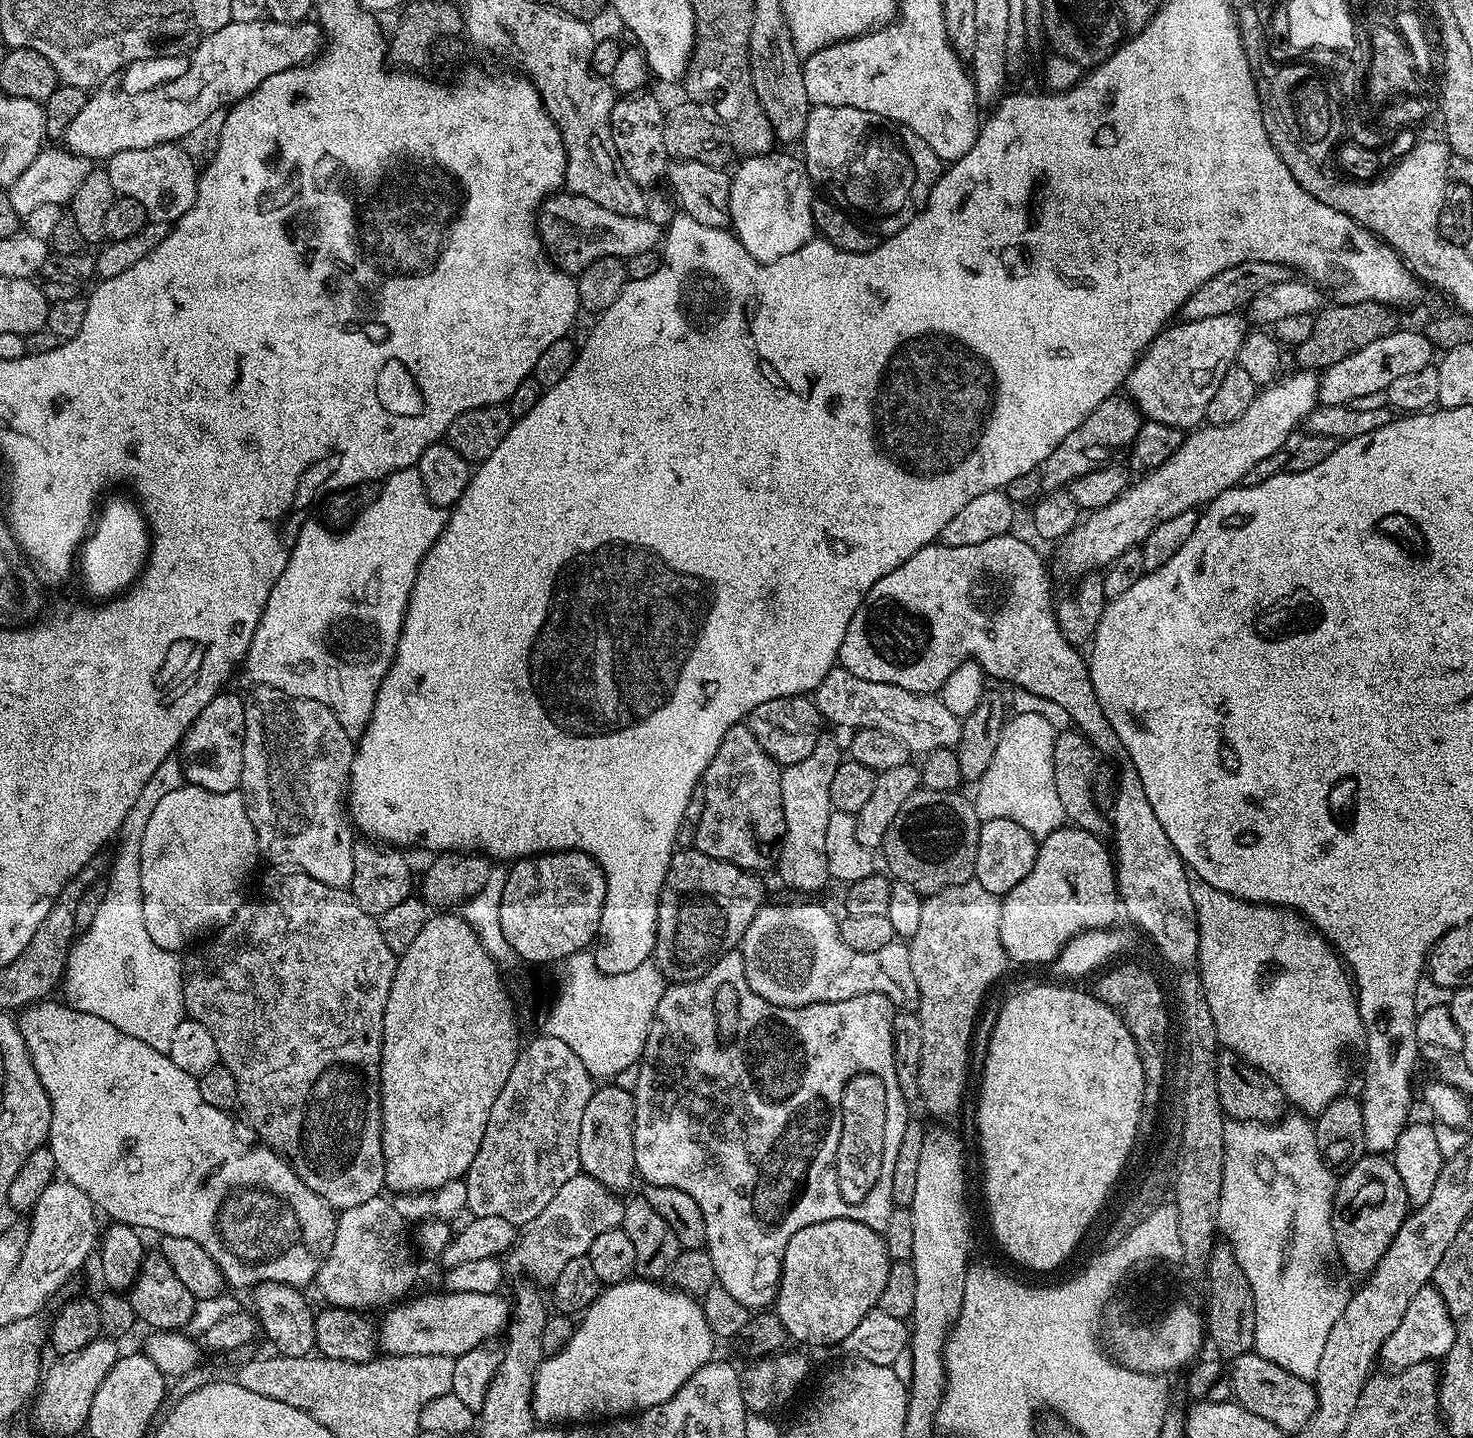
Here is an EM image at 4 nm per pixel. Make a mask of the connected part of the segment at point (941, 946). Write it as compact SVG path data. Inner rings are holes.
M970 879L965 884L950 886L941 892L935 892L932 896L923 897L922 923L919 924L917 932L907 941L908 953L910 954L910 970L914 973L914 982L918 982L918 994L920 995L920 1007L915 1014L920 1019L922 1028L922 1066L918 1066L918 1097L919 1103L924 1103L924 1108L932 1116L952 1116L960 1108L960 1103L964 1100L964 1087L968 1084L968 1043L972 1040L972 1027L976 1024L976 1011L980 1008L980 1003L984 1000L984 995L988 992L988 987L999 978L1004 972L1004 967L1009 967L1010 961L1002 946L1002 938L998 934L998 922L1000 921L1000 900L990 894L975 879Z

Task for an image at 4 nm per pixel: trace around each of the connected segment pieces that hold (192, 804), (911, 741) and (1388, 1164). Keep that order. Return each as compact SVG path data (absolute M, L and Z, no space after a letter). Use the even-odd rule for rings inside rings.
M185 783L178 790L166 794L150 822L146 822L146 834L142 834L140 869L142 870L142 918L150 938L162 950L179 953L191 940L203 932L215 933L228 925L244 904L248 879L258 861L258 838L248 817L244 798L239 791L211 792Z
M839 666L822 678L814 693L814 703L827 723L829 720L847 730L882 730L890 734L890 738L898 738L912 754L955 749L960 737L961 717L950 714L950 710L942 706L939 695L902 690L902 686L890 686L886 682L866 682L866 678L858 678L858 674L850 674L850 670Z
M1365 1154L1347 1165L1345 1172L1348 1173L1336 1181L1336 1193L1332 1199L1332 1243L1335 1255L1340 1255L1345 1270L1352 1276L1367 1278L1394 1242L1402 1222L1410 1214L1410 1205L1406 1198L1406 1186L1402 1186L1402 1178L1398 1178L1398 1170L1387 1155Z

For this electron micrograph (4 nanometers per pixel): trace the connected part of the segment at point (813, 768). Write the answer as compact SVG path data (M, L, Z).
M821 738L810 750L807 758L802 762L794 762L787 765L780 773L782 782L782 810L786 830L784 841L780 844L780 859L778 861L778 873L796 892L816 892L824 883L829 883L828 867L826 866L826 826L830 823L830 814L834 811L830 802L830 782L834 779L835 772L842 759L842 748L828 738Z

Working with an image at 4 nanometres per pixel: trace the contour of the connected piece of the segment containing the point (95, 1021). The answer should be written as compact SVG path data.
M49 998L40 1001L39 1004L33 1004L23 1009L19 1013L18 1023L20 1026L20 1033L22 1038L26 1042L28 1047L28 1053L32 1059L32 1065L34 1070L38 1074L38 1078L42 1082L42 1086L46 1090L46 1094L50 1098L50 1106L52 1107L52 1121L50 1122L50 1130L48 1135L50 1137L50 1147L54 1154L54 1162L56 1163L56 1171L63 1179L70 1181L74 1186L78 1186L78 1190L85 1192L87 1196L92 1199L93 1204L101 1213L104 1212L109 1217L109 1221L117 1224L128 1224L131 1228L145 1230L149 1228L152 1232L160 1232L161 1237L165 1236L177 1236L178 1238L190 1238L194 1242L198 1242L202 1246L202 1250L206 1250L206 1254L210 1254L210 1258L214 1258L214 1262L222 1270L227 1287L232 1288L245 1288L245 1290L251 1290L256 1287L257 1284L289 1284L298 1289L303 1289L304 1284L311 1285L316 1279L316 1271L320 1268L320 1261L322 1257L328 1253L330 1246L332 1245L332 1239L334 1238L334 1230L336 1229L336 1217L337 1213L330 1205L323 1200L318 1194L314 1194L314 1190L310 1190L310 1186L306 1186L306 1182L302 1182L302 1178L298 1178L298 1174L295 1170L289 1166L287 1160L278 1152L273 1152L271 1148L267 1146L259 1146L260 1148L247 1148L246 1145L240 1144L240 1140L236 1137L236 1128L232 1125L232 1116L229 1113L218 1110L214 1106L210 1106L210 1102L206 1102L202 1099L202 1094L198 1090L196 1085L197 1077L186 1074L186 1070L178 1070L178 1066L174 1066L174 1062L169 1058L166 1052L159 1052L154 1050L154 1046L146 1046L146 1042L142 1042L138 1038L134 1038L130 1034L122 1034L122 1030L118 1030L114 1026L110 1026L110 1022L104 1021L102 1018L98 1018L95 1014L86 1014L82 1010L77 1008L71 1008L67 1002L59 1002L55 1004L55 999Z

